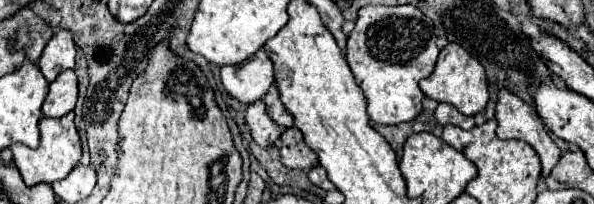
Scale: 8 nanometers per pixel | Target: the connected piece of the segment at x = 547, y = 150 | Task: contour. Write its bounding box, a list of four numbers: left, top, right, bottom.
[495,90,561,180]

